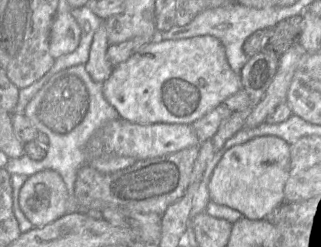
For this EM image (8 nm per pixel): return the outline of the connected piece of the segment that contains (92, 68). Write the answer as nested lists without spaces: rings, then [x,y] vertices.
[[[103,21],[94,33],[89,57],[85,63],[85,69],[90,77],[99,83],[103,83],[107,80],[113,70],[113,67],[106,56],[109,45],[106,27]]]

